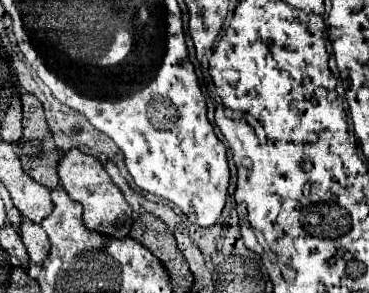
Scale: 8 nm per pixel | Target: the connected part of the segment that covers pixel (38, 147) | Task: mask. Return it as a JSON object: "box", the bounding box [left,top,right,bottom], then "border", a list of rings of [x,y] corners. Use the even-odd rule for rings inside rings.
{"box":[17,95,61,187],"border":[[[23,95],[23,137],[17,143],[17,157],[27,175],[45,185],[57,187],[57,165],[61,151],[57,149],[51,129],[45,121],[41,101],[33,95]]]}

